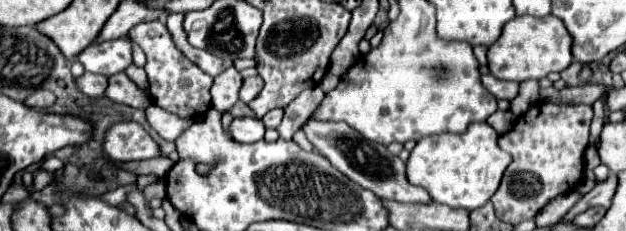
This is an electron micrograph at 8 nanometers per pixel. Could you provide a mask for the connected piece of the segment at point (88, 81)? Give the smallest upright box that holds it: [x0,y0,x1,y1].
[75,73,107,99]

